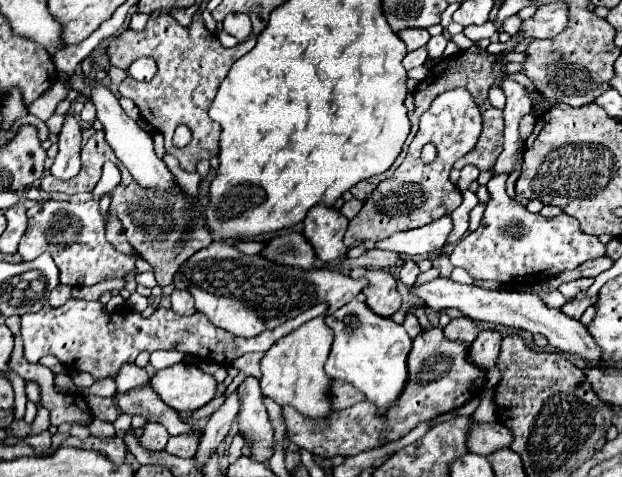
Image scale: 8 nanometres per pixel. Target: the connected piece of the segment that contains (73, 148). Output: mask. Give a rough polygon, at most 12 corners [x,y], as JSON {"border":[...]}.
{"border":[[72,114],[60,132],[50,168],[58,180],[80,172],[80,124]]}

